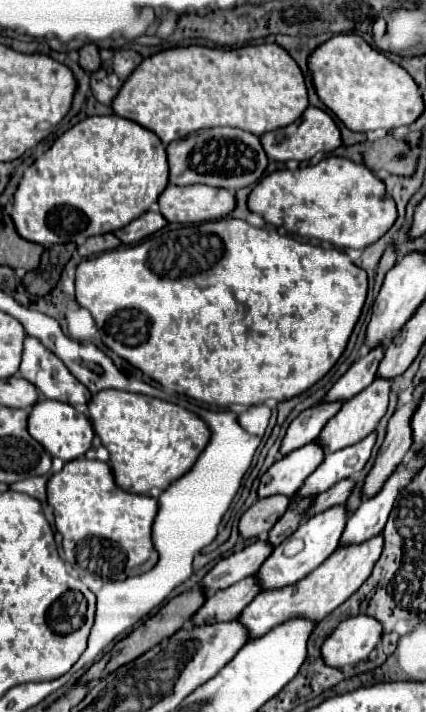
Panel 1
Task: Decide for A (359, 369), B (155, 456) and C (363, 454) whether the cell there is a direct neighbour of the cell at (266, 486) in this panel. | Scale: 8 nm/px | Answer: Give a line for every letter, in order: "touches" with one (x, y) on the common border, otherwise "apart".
A: apart
B: apart
C: touches (310, 474)

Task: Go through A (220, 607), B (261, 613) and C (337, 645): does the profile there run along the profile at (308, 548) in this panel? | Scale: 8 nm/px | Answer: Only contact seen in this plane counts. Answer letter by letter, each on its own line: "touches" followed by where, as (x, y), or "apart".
A: touches (259, 580)
B: touches (303, 577)
C: apart

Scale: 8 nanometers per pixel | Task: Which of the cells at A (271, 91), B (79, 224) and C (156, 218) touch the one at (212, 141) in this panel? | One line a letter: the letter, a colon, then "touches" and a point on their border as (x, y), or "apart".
A: touches (215, 126)
B: touches (168, 164)
C: apart

